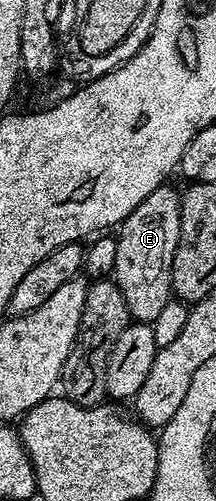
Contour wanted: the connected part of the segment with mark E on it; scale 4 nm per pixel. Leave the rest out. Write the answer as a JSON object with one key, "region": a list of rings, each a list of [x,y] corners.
{"region":[[[166,184],[155,188],[155,192],[125,218],[116,235],[115,268],[111,278],[123,292],[130,319],[139,322],[152,324],[163,304],[171,301],[173,253],[181,237],[181,195],[171,187]]]}

